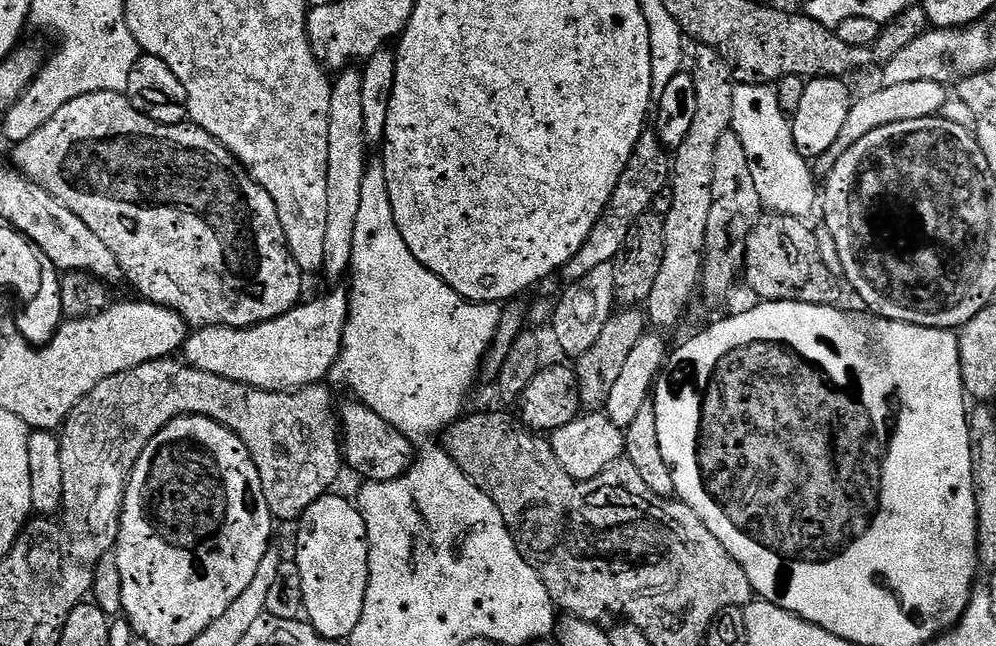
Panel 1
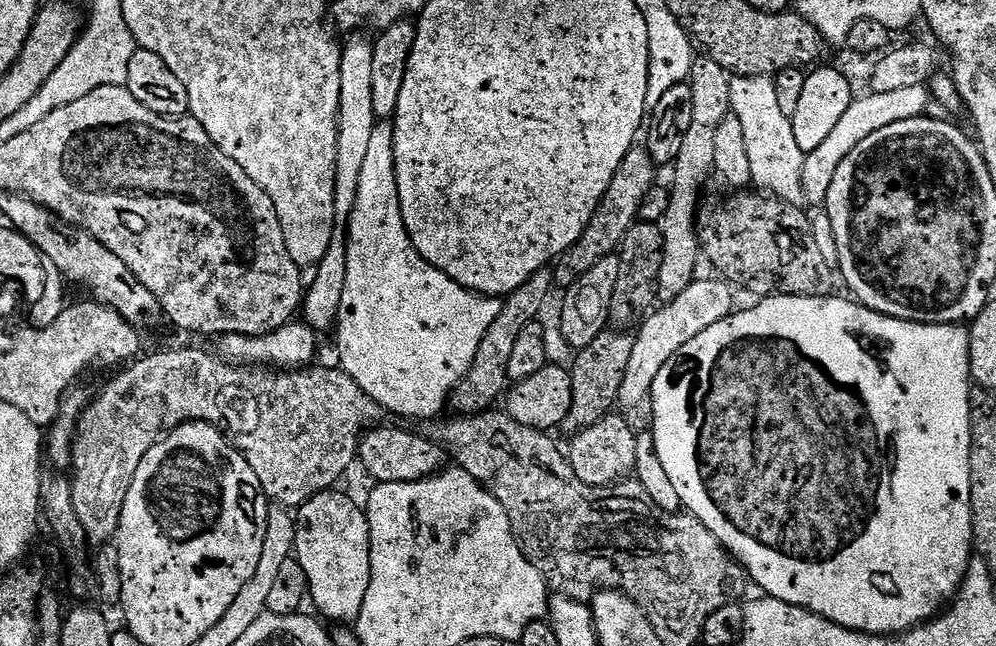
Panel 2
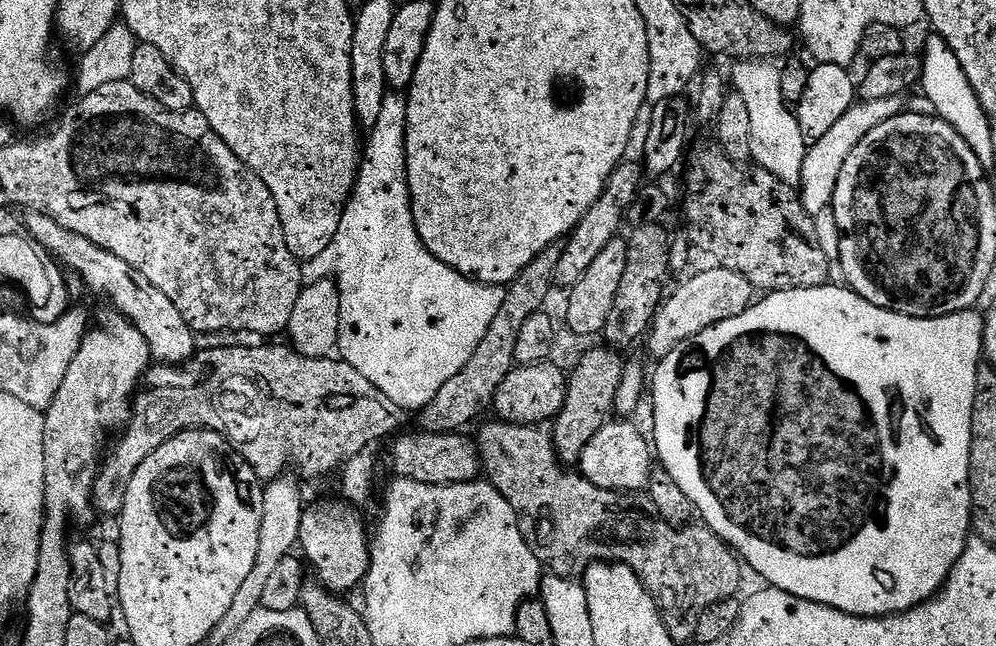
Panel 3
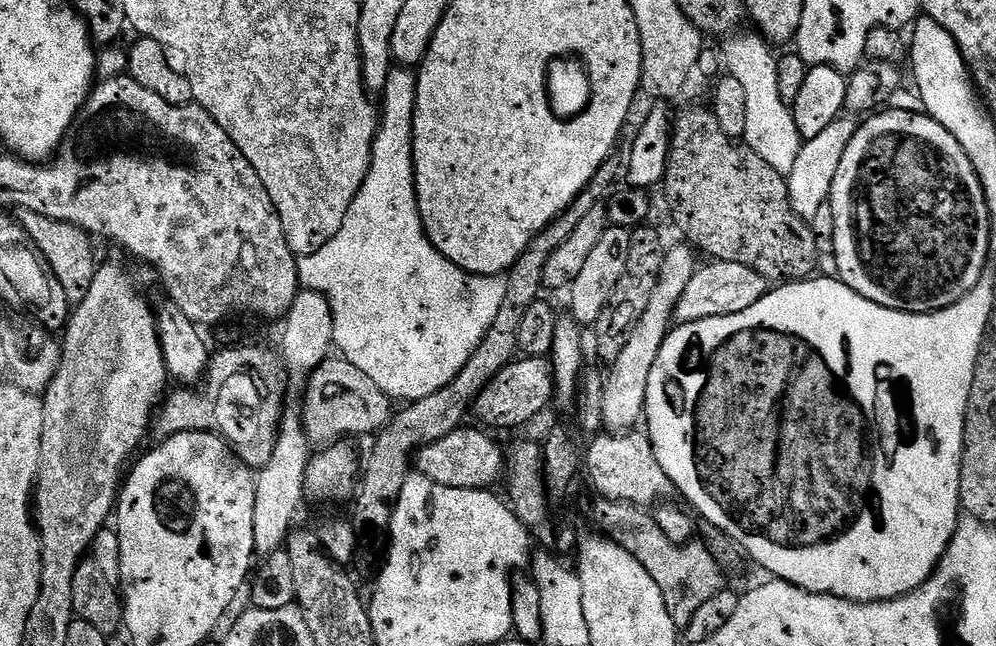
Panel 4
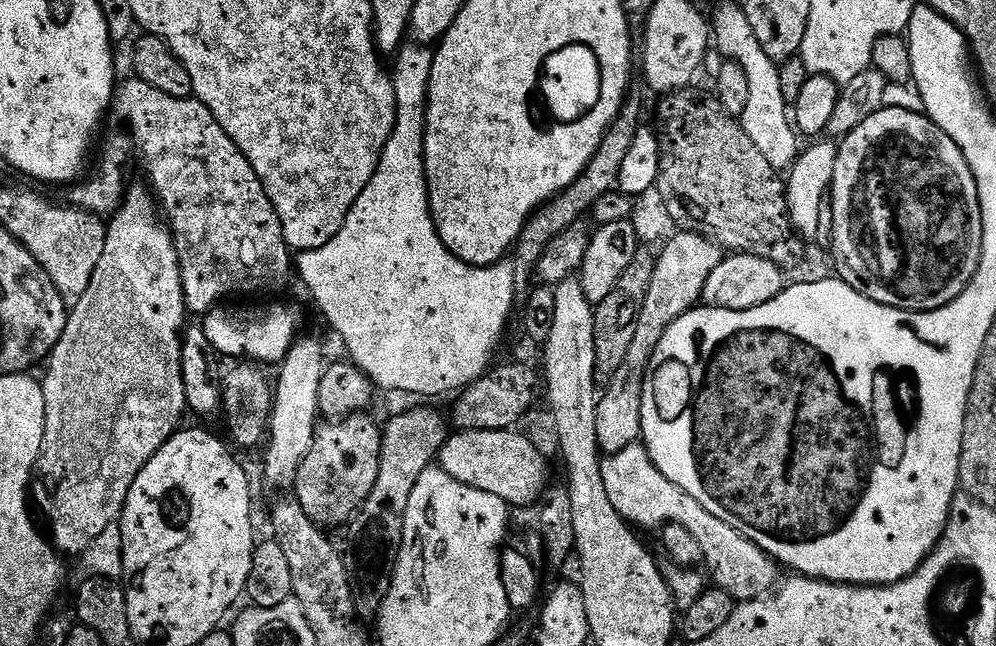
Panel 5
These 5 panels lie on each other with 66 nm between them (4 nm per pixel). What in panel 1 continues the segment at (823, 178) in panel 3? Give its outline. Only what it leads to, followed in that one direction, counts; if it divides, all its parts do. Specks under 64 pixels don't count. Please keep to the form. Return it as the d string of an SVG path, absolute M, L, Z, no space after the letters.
M905 82L902 86L880 86L877 88L877 92L872 92L869 96L862 97L861 100L859 97L859 99L853 103L837 141L834 142L825 153L819 156L818 168L820 165L821 173L827 174L831 172L832 167L836 165L836 159L846 150L850 150L850 146L854 146L854 142L866 138L866 134L870 134L870 130L878 130L882 126L890 126L894 122L914 122L914 118L938 116L940 115L942 106L950 99L949 89L938 82Z

